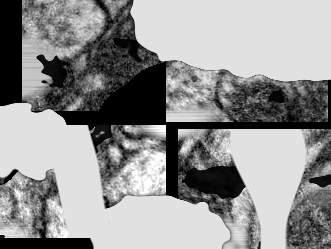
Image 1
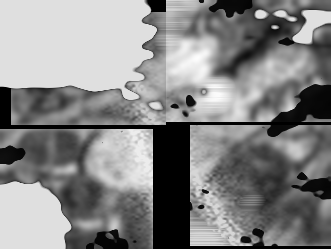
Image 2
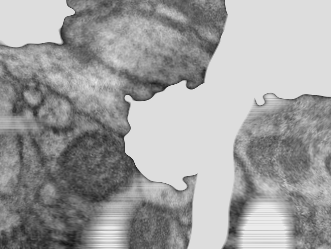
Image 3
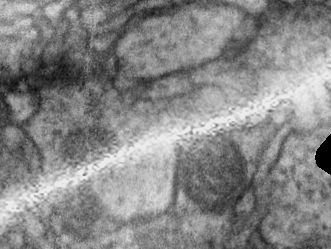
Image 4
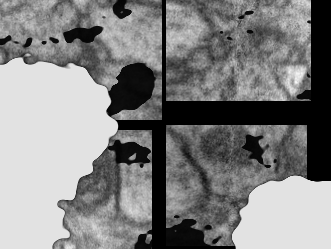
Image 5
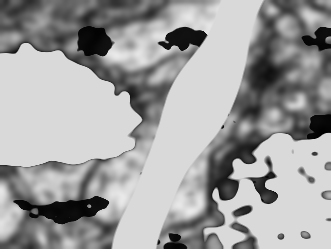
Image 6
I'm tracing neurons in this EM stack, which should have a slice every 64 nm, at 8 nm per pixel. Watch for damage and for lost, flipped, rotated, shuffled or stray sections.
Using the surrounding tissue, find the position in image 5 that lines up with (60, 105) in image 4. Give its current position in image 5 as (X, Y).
(258, 82)

